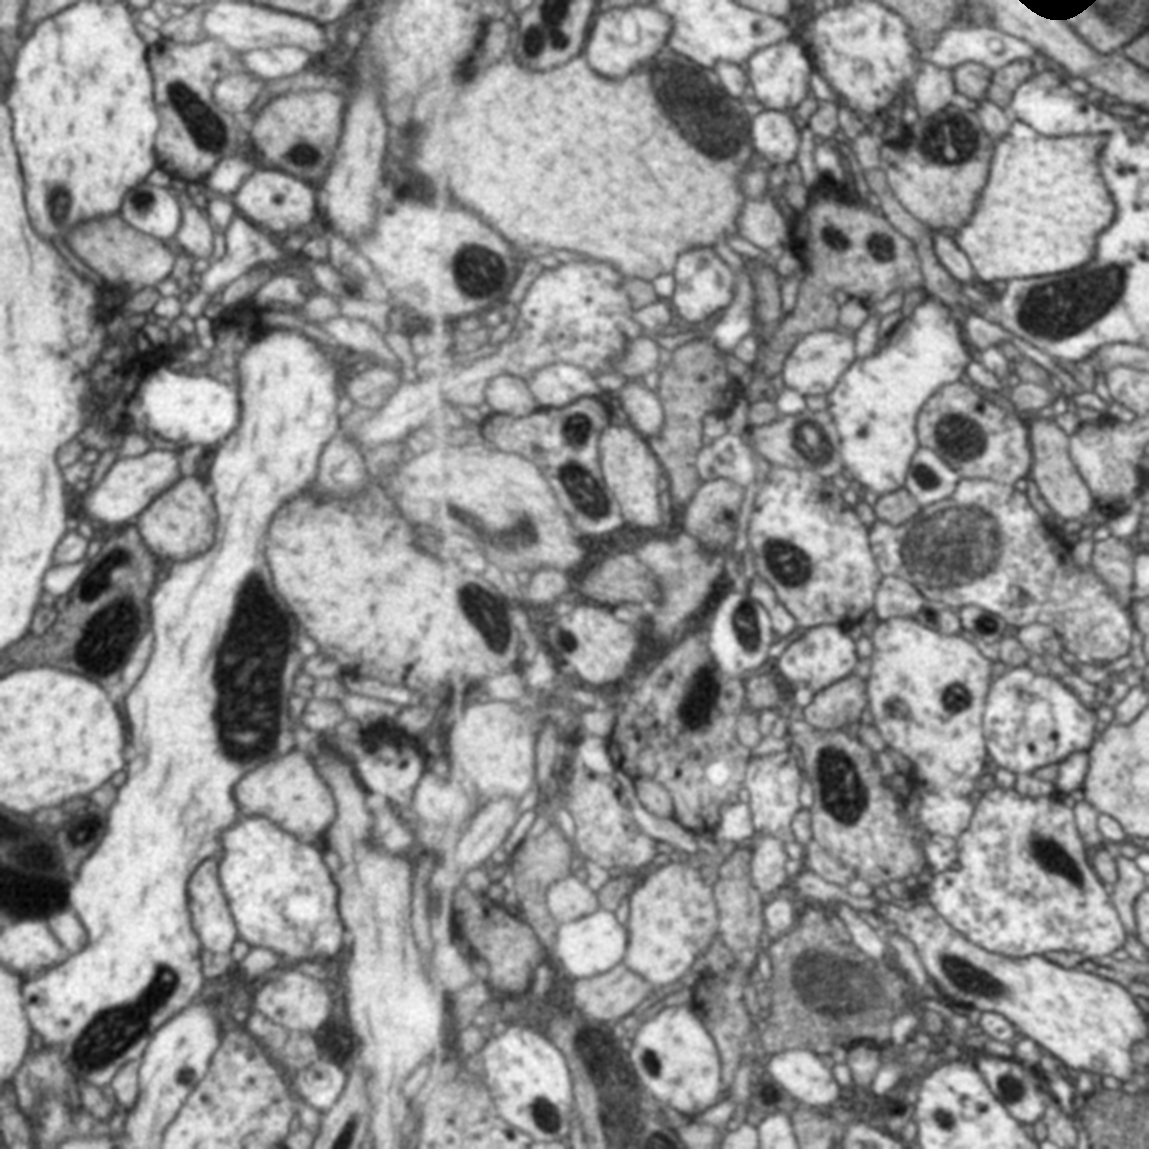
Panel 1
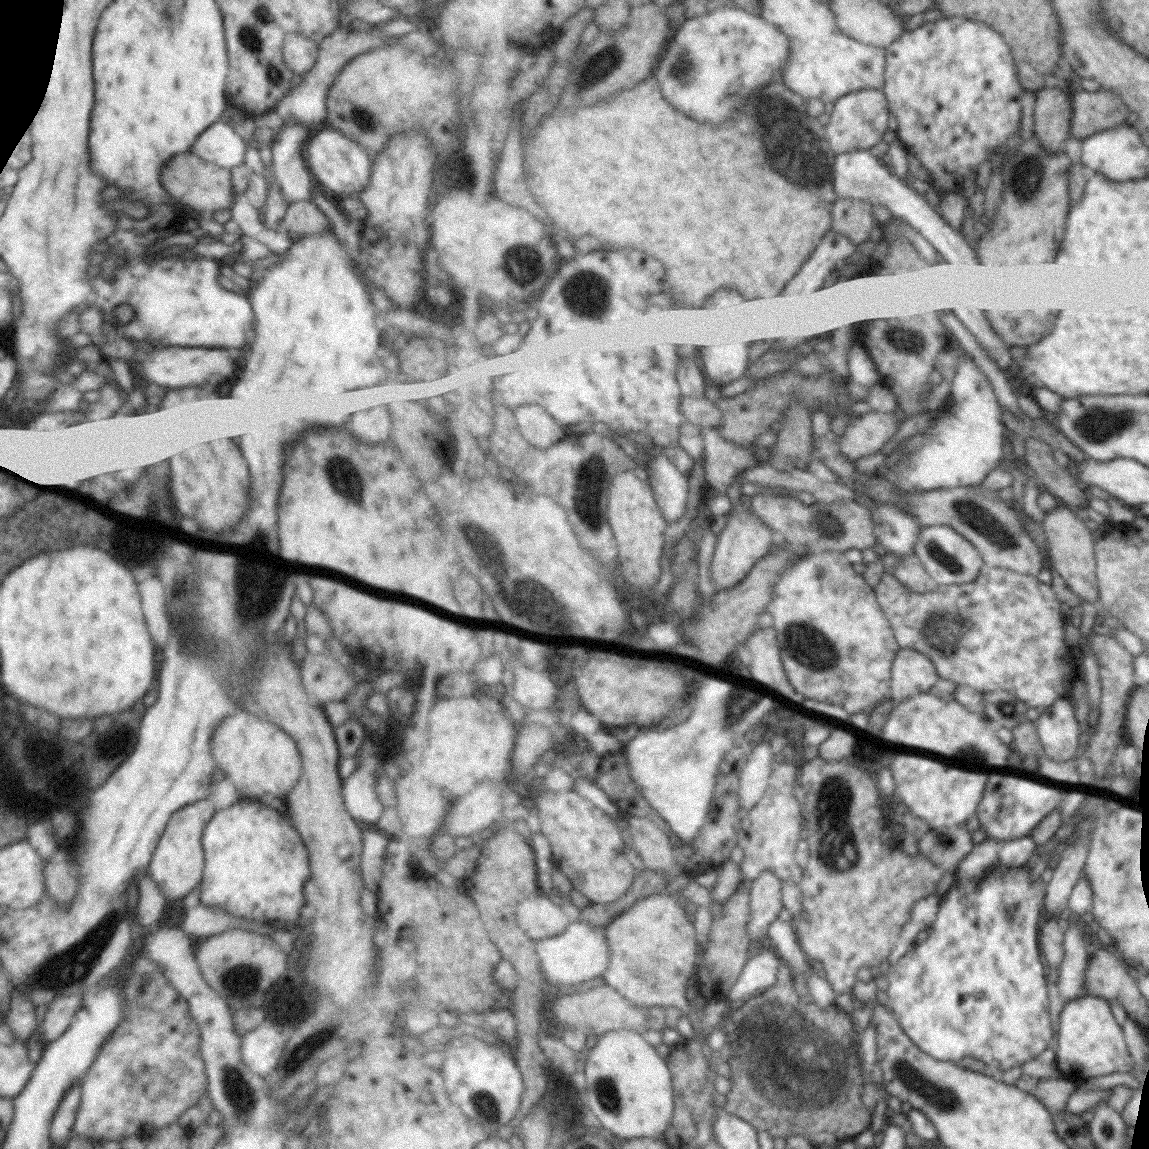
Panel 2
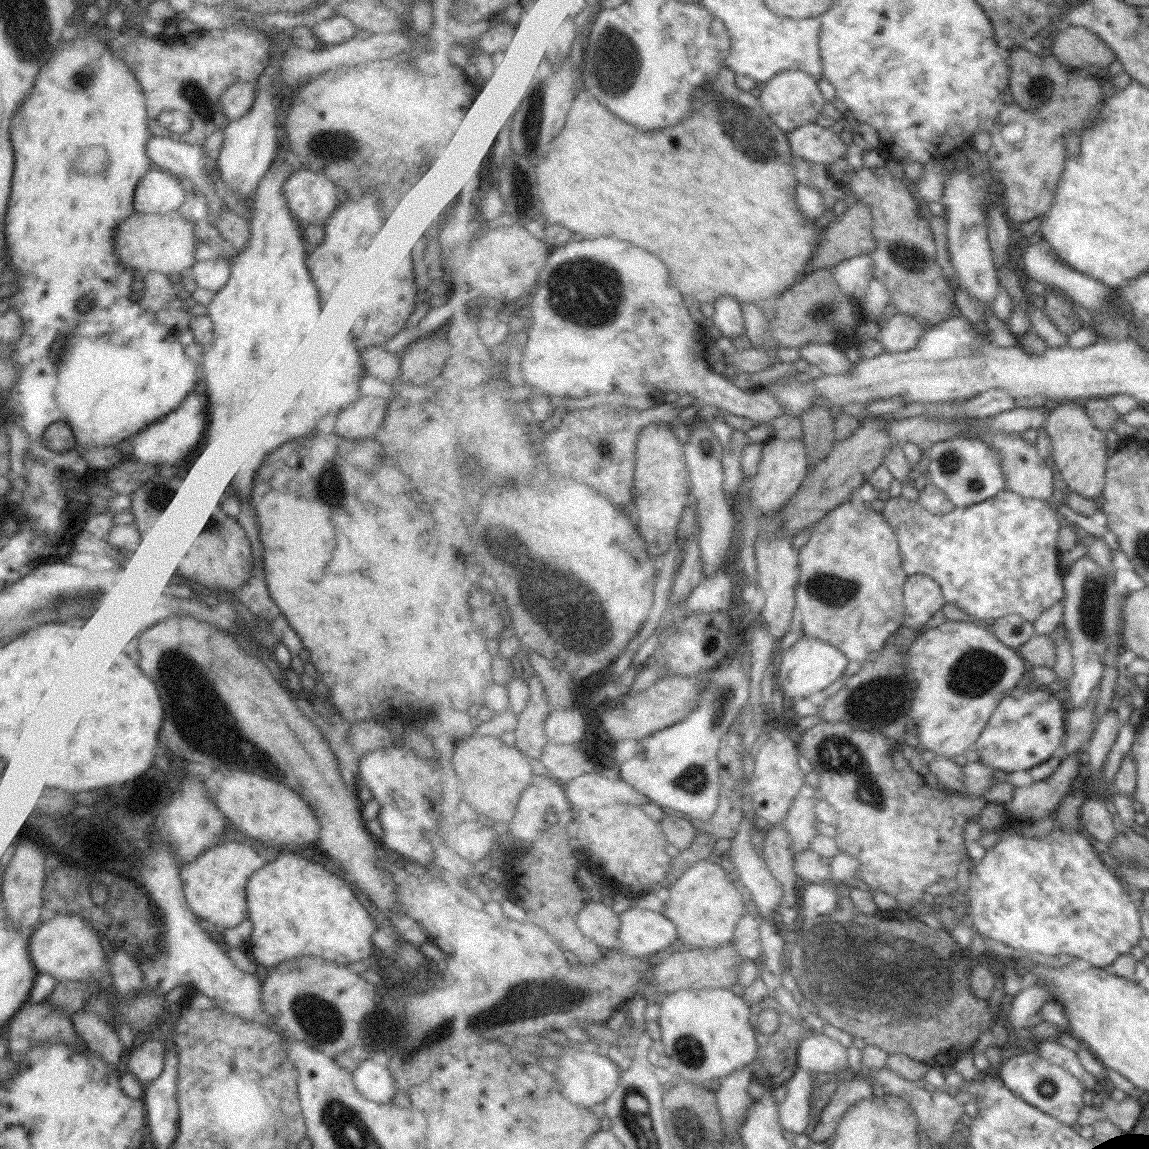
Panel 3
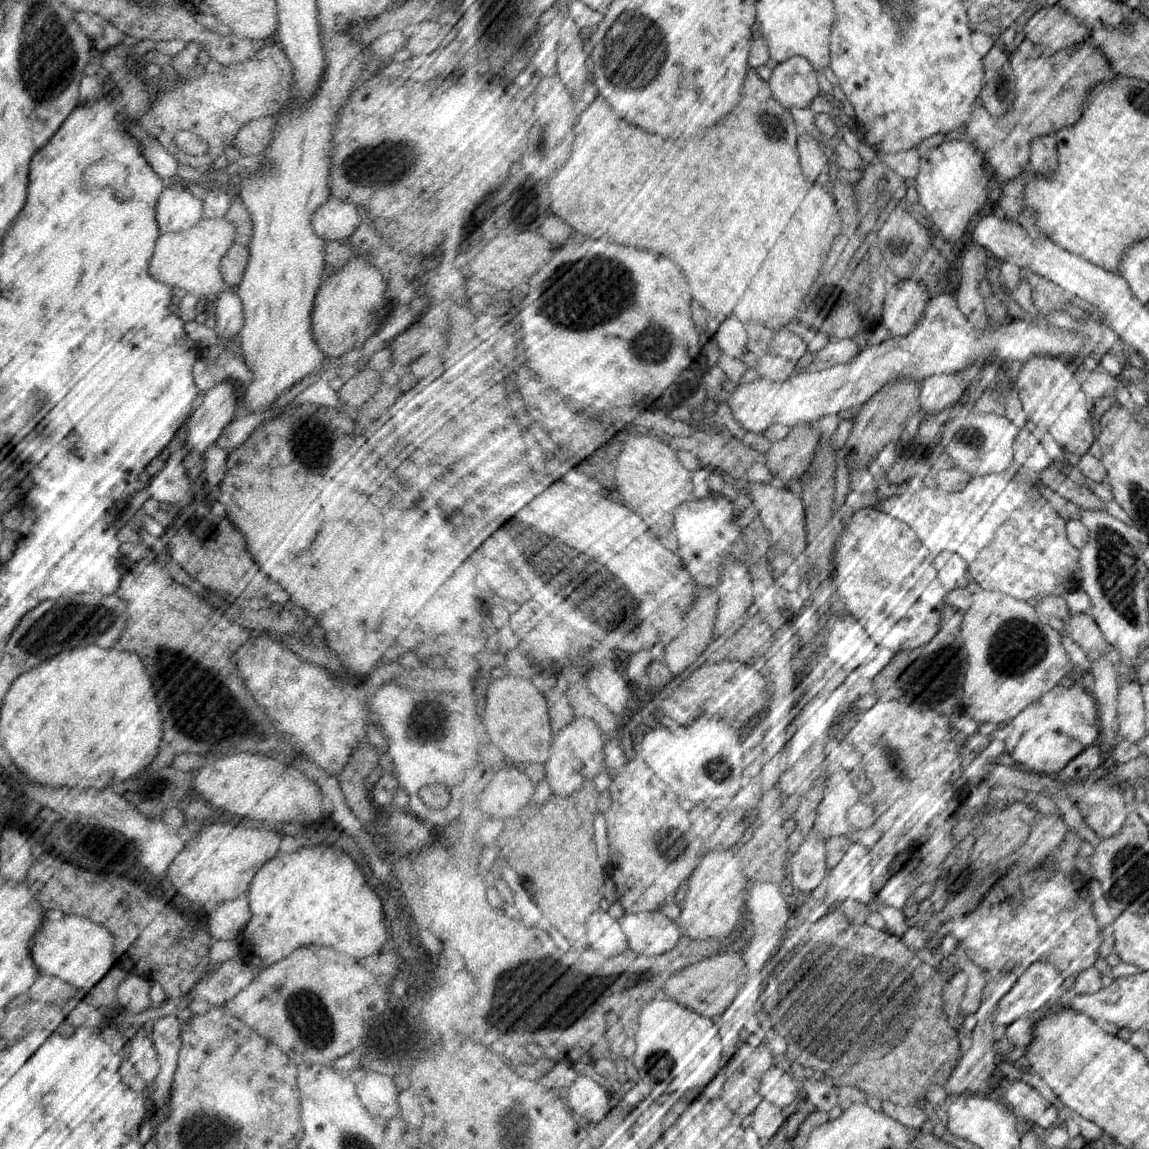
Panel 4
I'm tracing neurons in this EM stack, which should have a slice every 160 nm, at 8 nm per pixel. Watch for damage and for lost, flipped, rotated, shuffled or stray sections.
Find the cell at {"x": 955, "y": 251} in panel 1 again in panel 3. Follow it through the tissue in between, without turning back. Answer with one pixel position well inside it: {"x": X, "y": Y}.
{"x": 812, "y": 142}

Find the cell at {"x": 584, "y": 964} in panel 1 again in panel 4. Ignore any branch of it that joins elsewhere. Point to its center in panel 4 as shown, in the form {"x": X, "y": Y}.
{"x": 654, "y": 934}

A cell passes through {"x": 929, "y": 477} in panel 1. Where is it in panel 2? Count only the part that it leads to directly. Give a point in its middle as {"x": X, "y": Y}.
{"x": 953, "y": 561}

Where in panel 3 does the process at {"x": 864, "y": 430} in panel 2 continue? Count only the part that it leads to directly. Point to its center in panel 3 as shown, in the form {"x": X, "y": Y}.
{"x": 903, "y": 332}

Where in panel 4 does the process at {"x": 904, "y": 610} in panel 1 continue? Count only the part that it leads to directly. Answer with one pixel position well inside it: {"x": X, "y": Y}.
{"x": 953, "y": 572}

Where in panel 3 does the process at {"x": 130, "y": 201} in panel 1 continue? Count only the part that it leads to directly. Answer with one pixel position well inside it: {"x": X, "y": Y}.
{"x": 157, "y": 191}

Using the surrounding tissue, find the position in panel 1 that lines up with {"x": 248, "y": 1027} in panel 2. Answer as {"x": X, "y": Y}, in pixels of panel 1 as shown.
{"x": 317, "y": 1060}

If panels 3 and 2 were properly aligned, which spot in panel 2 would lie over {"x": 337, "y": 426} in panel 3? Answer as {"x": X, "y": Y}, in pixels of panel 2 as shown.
{"x": 356, "y": 382}

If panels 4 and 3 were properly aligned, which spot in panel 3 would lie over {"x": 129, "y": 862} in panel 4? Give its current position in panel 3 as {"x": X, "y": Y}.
{"x": 138, "y": 855}

